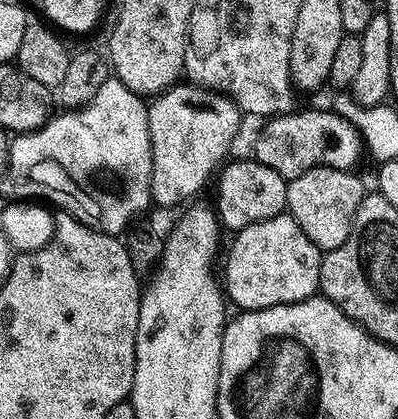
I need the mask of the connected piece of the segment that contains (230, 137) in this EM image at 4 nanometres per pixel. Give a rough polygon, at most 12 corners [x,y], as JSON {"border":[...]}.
{"border":[[176,84],[147,107],[151,200],[175,206],[224,165],[241,111]]}

